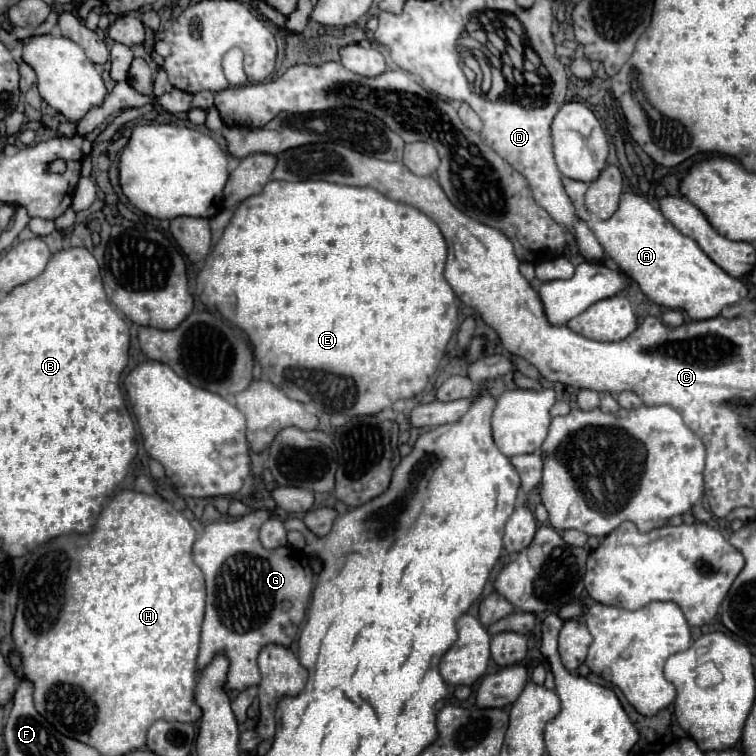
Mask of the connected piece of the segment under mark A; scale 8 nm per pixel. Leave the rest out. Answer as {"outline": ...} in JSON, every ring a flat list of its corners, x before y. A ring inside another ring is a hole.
{"outline":[[624,192,619,209,607,221,591,221,591,231,597,235,605,253,621,267,629,271,641,291,657,305,667,309,685,311,693,321,717,317,723,307,739,303,749,295,745,281,731,277,719,265,715,265,695,239,679,233,671,221,643,195]]}

